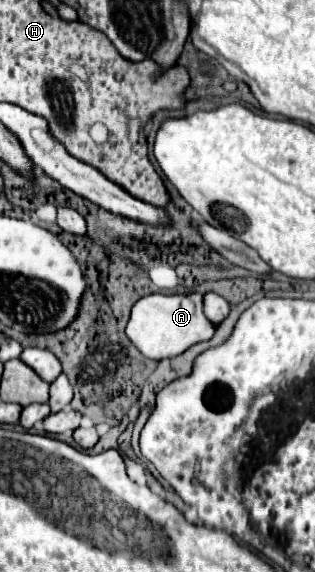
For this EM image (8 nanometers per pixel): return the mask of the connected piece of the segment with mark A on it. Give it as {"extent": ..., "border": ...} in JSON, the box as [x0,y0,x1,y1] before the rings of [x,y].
{"extent":[126,294,216,360],"border":[[[150,294],[136,302],[132,308],[130,322],[126,326],[128,338],[152,360],[174,358],[188,350],[198,342],[206,342],[214,336],[216,326],[204,316],[204,294],[188,294],[188,296],[164,296],[164,294]]]}

